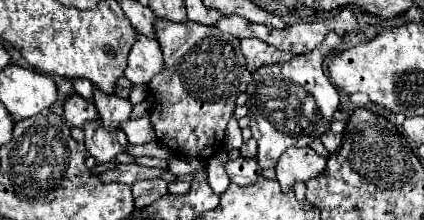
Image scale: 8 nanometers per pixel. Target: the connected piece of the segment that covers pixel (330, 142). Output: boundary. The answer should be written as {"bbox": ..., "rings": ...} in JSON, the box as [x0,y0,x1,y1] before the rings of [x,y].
{"bbox":[321,122,345,154],"rings":[[[333,122],[331,124],[331,130],[325,132],[325,136],[321,136],[323,140],[323,146],[333,154],[341,148],[341,142],[343,142],[343,130],[345,130],[345,122]]]}

